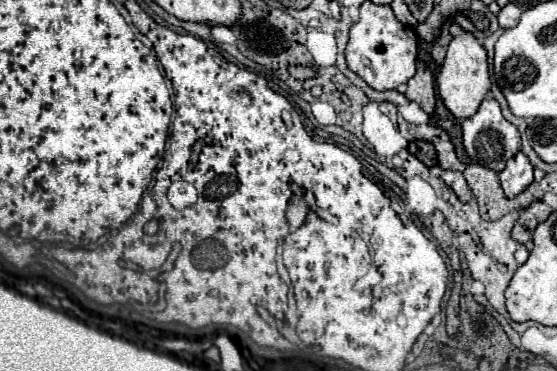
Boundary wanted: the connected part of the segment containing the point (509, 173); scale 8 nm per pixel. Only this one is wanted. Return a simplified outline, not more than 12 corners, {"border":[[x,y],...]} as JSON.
{"border":[[524,152],[510,158],[500,184],[514,198],[534,182],[532,164]]}

